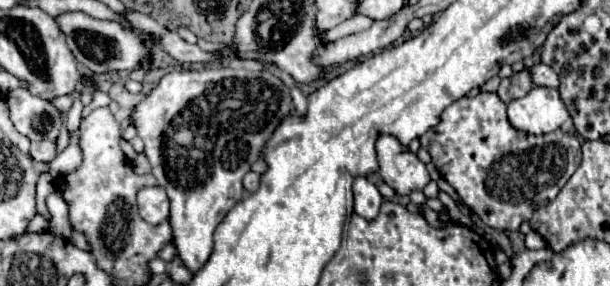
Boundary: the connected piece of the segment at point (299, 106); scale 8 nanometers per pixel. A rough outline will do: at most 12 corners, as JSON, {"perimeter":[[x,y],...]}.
{"perimeter":[[292,88],[294,112],[298,118],[304,118],[306,96],[298,88]]}

